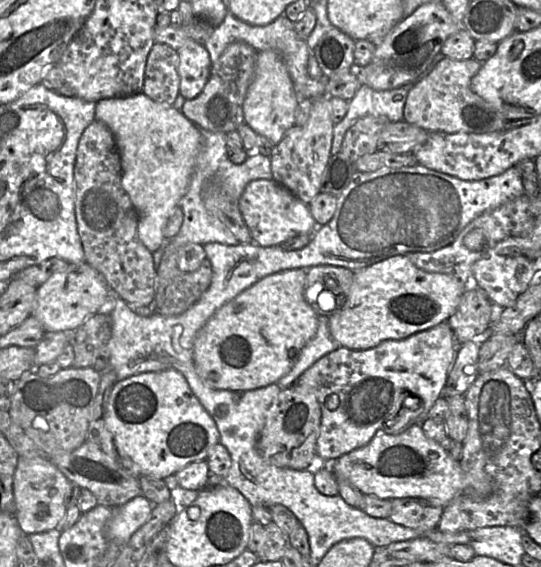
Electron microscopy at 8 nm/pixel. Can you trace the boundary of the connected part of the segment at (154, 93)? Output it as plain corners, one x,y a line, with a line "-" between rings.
155,42
146,61
142,92
155,102
173,105
179,93
178,52

